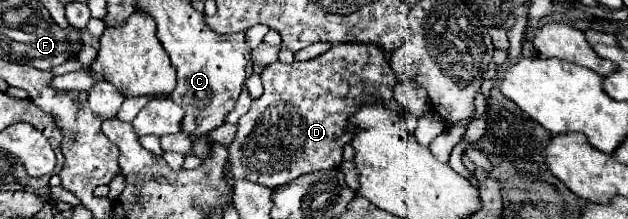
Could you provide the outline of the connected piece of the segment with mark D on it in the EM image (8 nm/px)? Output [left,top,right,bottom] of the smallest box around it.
[228,44,400,188]

